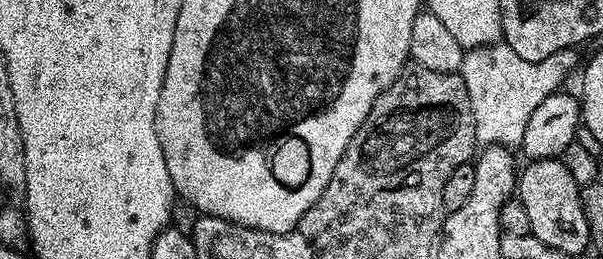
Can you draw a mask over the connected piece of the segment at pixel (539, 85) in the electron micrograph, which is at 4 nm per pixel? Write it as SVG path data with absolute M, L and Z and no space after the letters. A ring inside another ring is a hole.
M503 42L467 49L458 74L466 82L466 94L470 94L477 145L523 145L530 114L534 114L550 94L561 91L563 84L560 83L567 78L568 72L575 70L576 63L577 68L581 63L578 53L576 48L567 48L542 62L526 62L526 58L518 58L518 54Z

